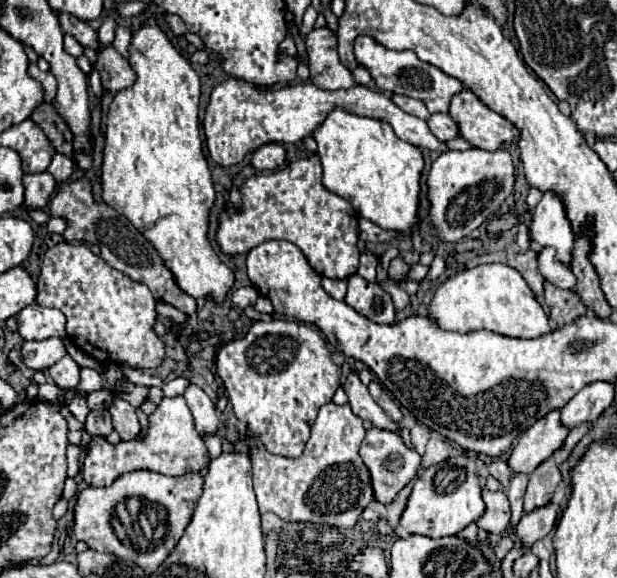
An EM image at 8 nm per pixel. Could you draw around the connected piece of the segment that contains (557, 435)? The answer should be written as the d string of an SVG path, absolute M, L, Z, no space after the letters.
M551 410L551 414L535 422L513 448L509 458L511 470L525 474L533 472L563 446L569 432L569 426L563 426L559 418L559 410Z

